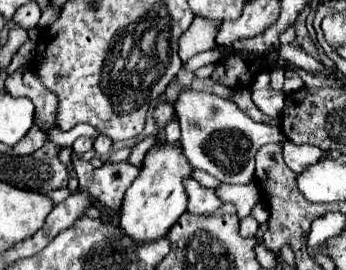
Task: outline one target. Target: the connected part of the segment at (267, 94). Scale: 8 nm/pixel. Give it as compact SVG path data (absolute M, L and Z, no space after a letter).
M261 70L259 74L255 74L253 78L253 102L255 106L267 114L269 118L279 118L281 110L283 110L283 102L285 102L285 94L283 92L275 92L269 88L269 72Z

